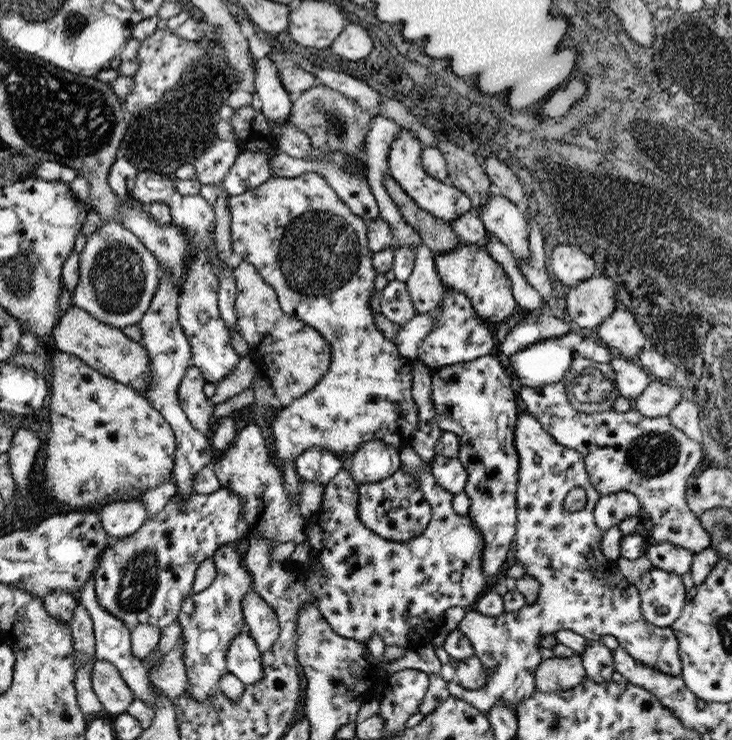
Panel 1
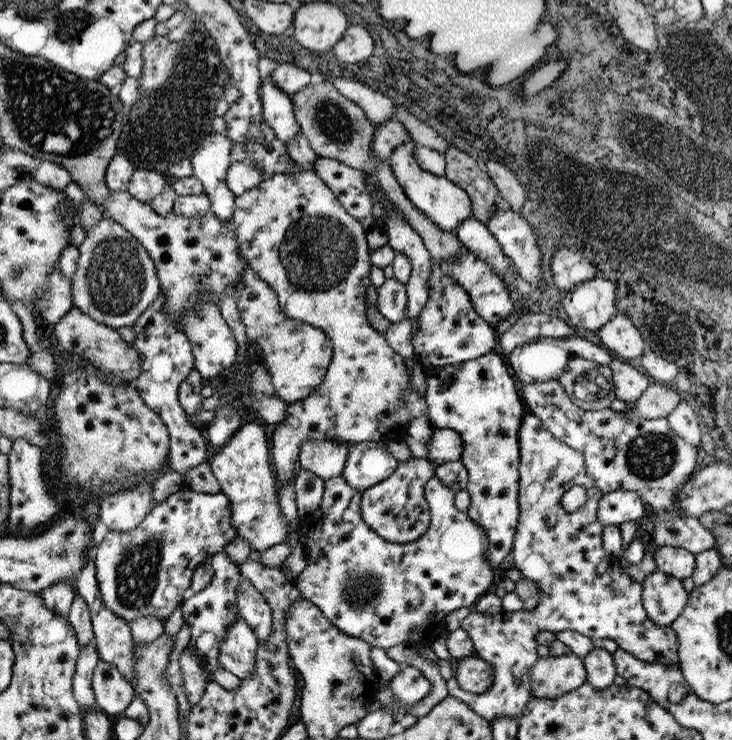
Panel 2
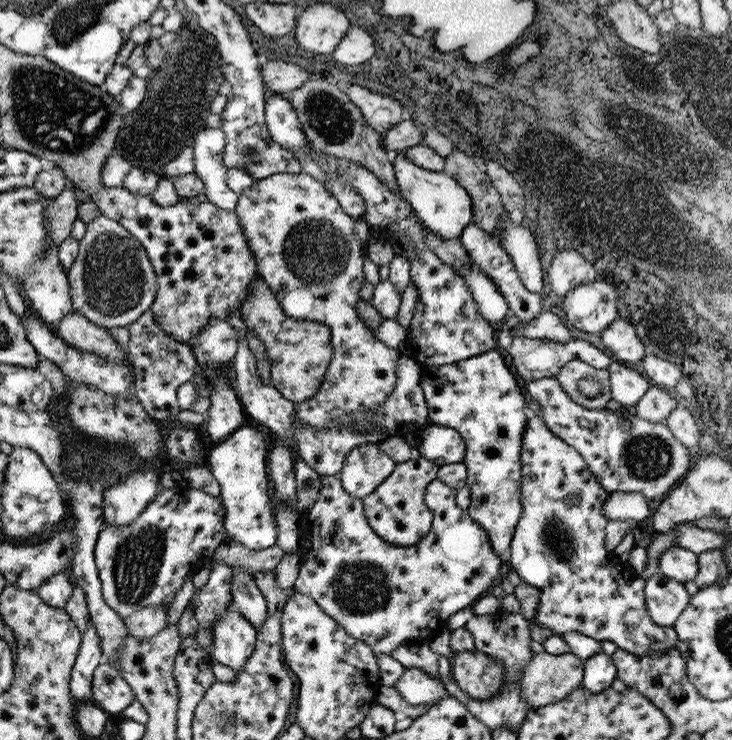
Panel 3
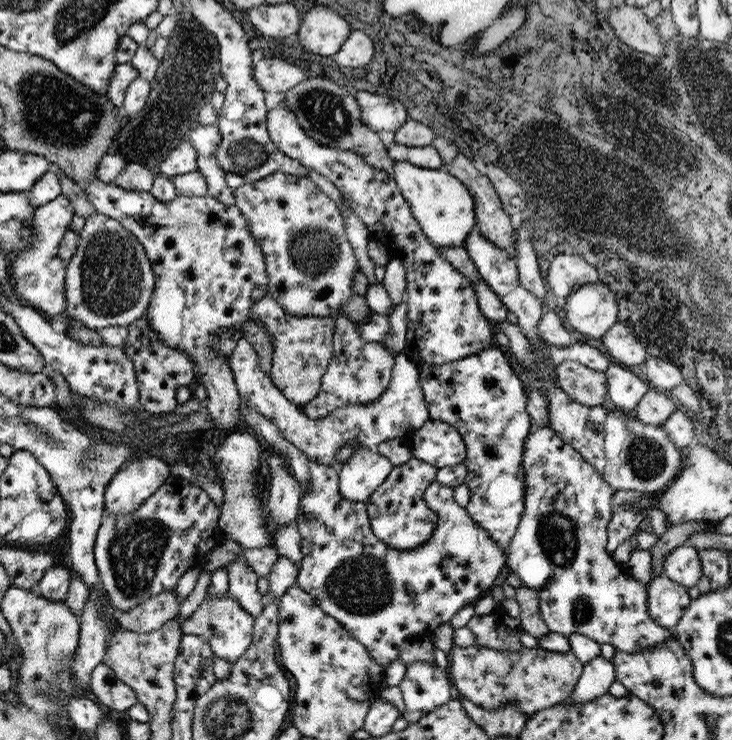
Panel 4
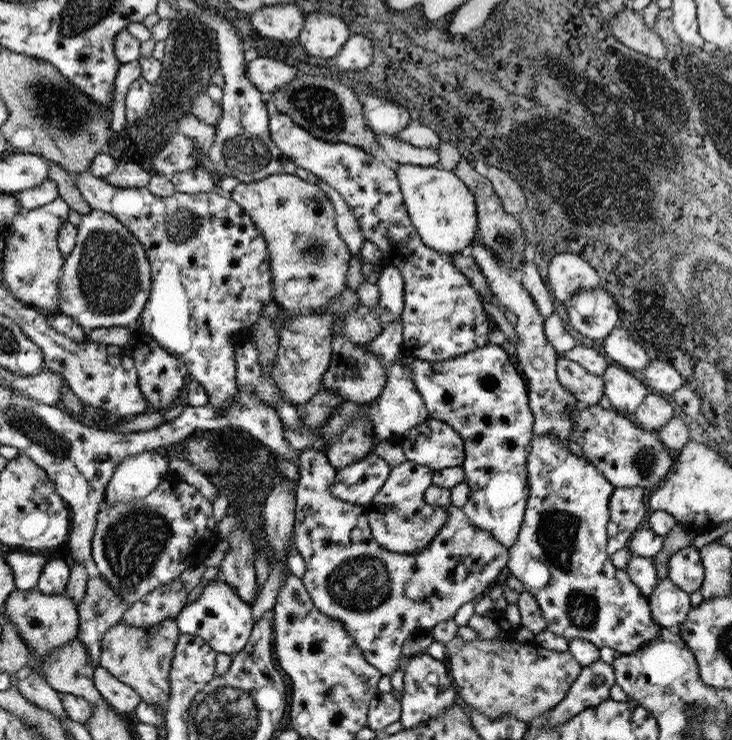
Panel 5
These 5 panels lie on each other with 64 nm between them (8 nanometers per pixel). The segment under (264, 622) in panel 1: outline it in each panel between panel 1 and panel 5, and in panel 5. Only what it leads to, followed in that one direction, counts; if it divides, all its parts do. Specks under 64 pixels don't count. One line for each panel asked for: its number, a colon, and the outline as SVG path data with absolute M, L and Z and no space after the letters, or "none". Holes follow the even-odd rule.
2: M245 576L241 578L235 600L239 606L239 620L245 620L247 626L255 630L255 638L259 638L259 646L263 646L271 636L271 610L267 602L263 602L261 594Z
3: M233 568L233 586L231 586L231 606L235 612L243 614L259 632L263 620L267 620L267 602L263 600L253 576L243 568Z
4: M237 558L223 568L227 568L229 572L229 596L235 598L235 602L243 606L243 612L251 614L253 620L259 618L263 606L261 606L261 594L257 592L257 578L253 570L243 562L243 558Z
5: M239 520L235 528L231 530L231 536L227 538L229 542L229 552L225 560L219 566L219 574L223 576L223 582L227 582L239 598L243 598L245 606L255 604L255 570L253 570L253 546L251 546L251 536L245 532L243 522Z

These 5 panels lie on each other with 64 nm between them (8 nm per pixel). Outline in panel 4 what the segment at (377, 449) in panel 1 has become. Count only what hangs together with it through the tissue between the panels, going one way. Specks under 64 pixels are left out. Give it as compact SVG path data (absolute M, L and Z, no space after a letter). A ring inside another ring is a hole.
M359 448L345 464L337 468L339 472L339 494L351 502L367 502L369 496L385 482L393 466L387 458L379 456L377 450Z

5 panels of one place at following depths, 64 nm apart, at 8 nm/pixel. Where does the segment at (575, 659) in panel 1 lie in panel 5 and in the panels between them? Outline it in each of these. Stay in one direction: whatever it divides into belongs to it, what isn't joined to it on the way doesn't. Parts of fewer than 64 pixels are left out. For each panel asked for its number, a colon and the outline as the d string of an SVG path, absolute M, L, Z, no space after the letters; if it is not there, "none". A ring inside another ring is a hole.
2: M577 654L549 656L535 662L531 668L531 698L559 698L567 692L581 688L587 682L583 658Z
3: M545 650L541 654L535 654L531 662L521 670L521 690L527 698L527 708L543 708L547 704L555 704L559 700L565 700L571 692L575 692L583 684L583 668L585 662L581 662L575 654L547 654Z
4: M475 644L471 648L451 648L453 650L447 654L447 672L457 696L475 702L479 708L485 710L495 710L503 704L515 704L527 718L531 718L537 712L565 702L575 690L575 684L579 684L579 676L583 676L583 662L579 662L579 658L571 652L557 654L523 646L517 652L507 652L477 648Z
5: M455 636L445 646L445 664L465 704L489 718L513 716L525 724L561 704L583 670L569 650L543 650L537 644L517 644L515 638L463 642Z

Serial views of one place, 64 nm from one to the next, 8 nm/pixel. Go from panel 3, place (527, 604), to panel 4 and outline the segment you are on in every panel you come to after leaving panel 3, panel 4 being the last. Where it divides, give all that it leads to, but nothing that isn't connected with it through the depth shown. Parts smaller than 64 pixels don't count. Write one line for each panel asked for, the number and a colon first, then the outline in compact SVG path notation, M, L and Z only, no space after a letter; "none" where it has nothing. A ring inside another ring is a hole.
4: M523 586L517 588L515 602L519 606L519 620L521 620L523 632L533 636L535 640L539 640L539 636L549 634L547 626L539 618L539 592L537 590L529 590Z

